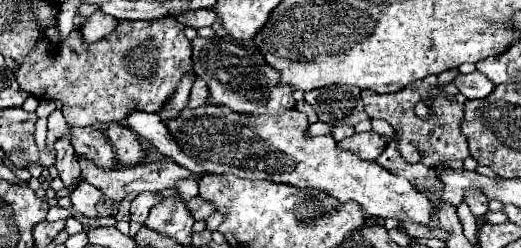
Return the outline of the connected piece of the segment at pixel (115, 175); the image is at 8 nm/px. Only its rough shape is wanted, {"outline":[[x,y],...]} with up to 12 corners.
{"outline":[[77,156],[83,180],[103,192],[99,216],[113,216],[129,192],[159,192],[199,180],[173,160],[103,170]]}

